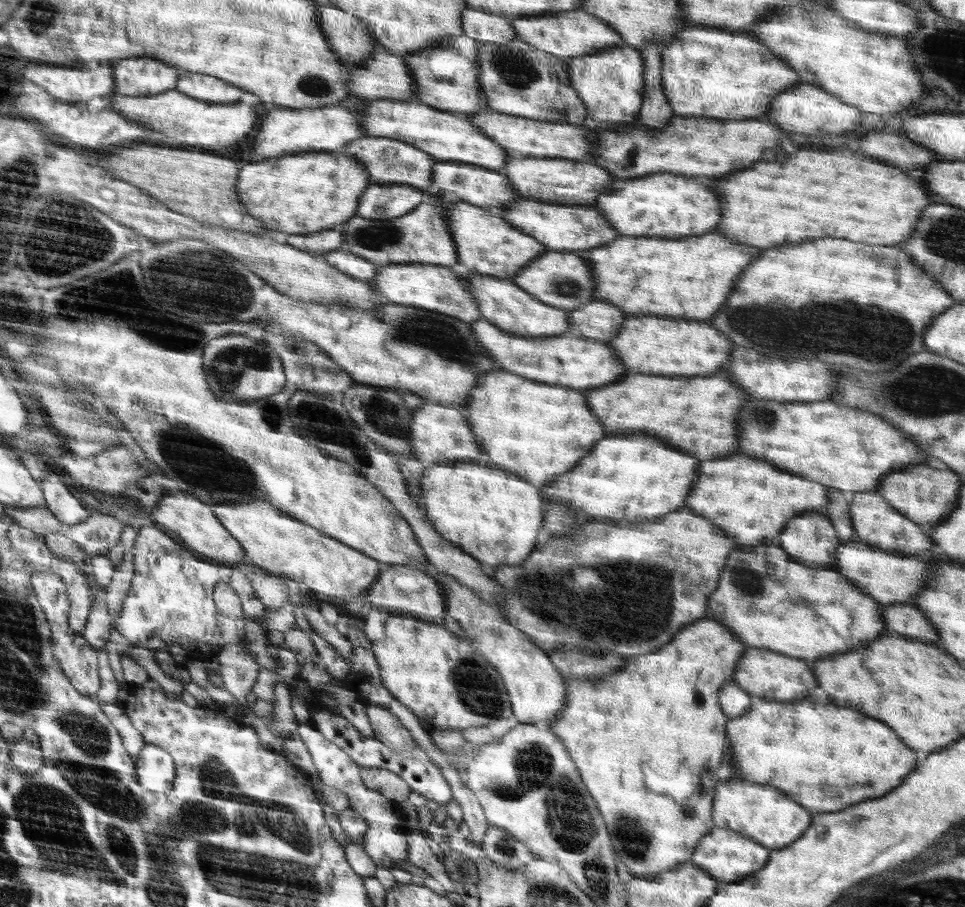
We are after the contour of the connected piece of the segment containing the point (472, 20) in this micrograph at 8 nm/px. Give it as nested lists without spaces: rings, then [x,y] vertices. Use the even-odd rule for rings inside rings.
[[[468,6],[463,12],[465,35],[479,42],[507,43],[516,39],[516,28],[510,19]]]

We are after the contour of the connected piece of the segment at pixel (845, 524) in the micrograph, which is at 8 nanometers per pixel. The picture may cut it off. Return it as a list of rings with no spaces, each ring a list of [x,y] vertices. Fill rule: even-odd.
[[[832,489],[828,494],[827,517],[836,529],[837,537],[841,543],[857,540],[857,535],[851,521],[850,504],[854,500],[852,491]]]

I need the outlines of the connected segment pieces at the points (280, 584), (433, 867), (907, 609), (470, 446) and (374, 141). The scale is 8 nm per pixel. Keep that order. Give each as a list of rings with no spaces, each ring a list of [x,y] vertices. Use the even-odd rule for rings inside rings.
[[[248,574],[251,584],[255,589],[255,595],[266,604],[267,608],[277,609],[284,606],[288,600],[288,588],[284,584],[284,578],[280,575],[268,576],[268,574]]]
[[[410,829],[406,837],[407,859],[436,879],[446,890],[453,891],[453,884],[446,874],[444,864],[438,861],[421,833],[421,829]]]
[[[911,604],[887,605],[883,608],[883,614],[888,630],[904,636],[914,636],[914,639],[920,638],[922,641],[939,638],[925,614]]]
[[[427,402],[424,406],[418,406],[418,410],[413,411],[411,416],[413,417],[409,422],[412,425],[410,426],[410,441],[412,441],[410,447],[412,447],[413,456],[426,467],[442,463],[464,462],[463,460],[466,458],[476,460],[481,453],[485,453],[482,449],[483,442],[480,442],[480,438],[476,437],[464,411],[448,405]]]
[[[366,135],[362,139],[348,143],[340,151],[351,153],[351,156],[358,157],[366,165],[368,174],[371,174],[372,184],[409,184],[426,190],[435,179],[436,158],[431,153],[424,152],[423,149],[416,148],[415,145],[408,144],[406,141]]]

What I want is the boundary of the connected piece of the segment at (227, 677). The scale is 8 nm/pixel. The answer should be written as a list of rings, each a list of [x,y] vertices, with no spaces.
[[[228,644],[217,658],[223,687],[239,702],[244,703],[245,696],[255,685],[259,665],[250,657],[243,644]]]

